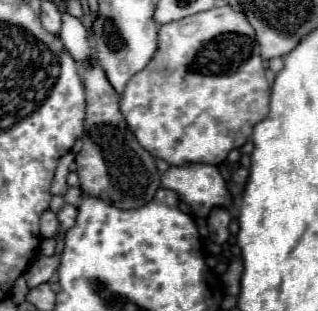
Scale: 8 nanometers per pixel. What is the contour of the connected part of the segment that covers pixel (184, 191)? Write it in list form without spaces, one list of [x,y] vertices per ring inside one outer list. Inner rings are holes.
[[[193,163],[169,167],[169,171],[161,177],[161,183],[163,187],[175,191],[197,217],[207,217],[217,205],[227,209],[233,201],[233,197],[229,197],[225,179],[215,165]]]

